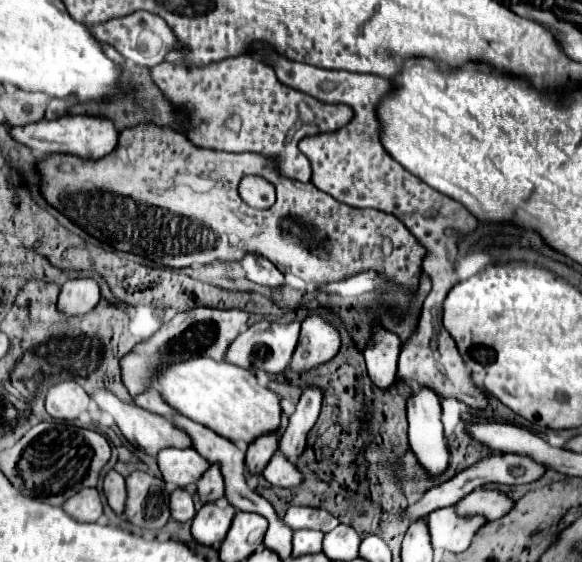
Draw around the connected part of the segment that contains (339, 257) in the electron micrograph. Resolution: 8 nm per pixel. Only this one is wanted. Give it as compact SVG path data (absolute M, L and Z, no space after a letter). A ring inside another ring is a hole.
M140 123L120 131L116 149L102 159L46 155L36 163L36 169L40 175L40 193L48 205L82 227L88 235L108 243L112 249L140 255L164 267L182 269L192 265L210 265L214 261L238 263L248 251L266 257L282 273L292 273L304 279L308 289L320 289L328 283L346 281L368 271L376 271L382 281L390 281L410 293L416 293L420 283L426 249L400 219L376 209L354 209L334 201L334 197L316 189L312 183L282 177L276 159L264 159L264 155L258 153L200 149L192 145L184 133L154 123ZM244 175L262 175L276 187L276 203L270 209L252 209L240 199L238 183ZM384 239L392 241L394 251L390 257L382 253Z

